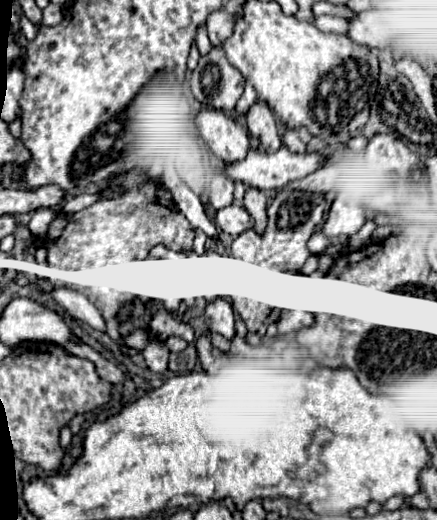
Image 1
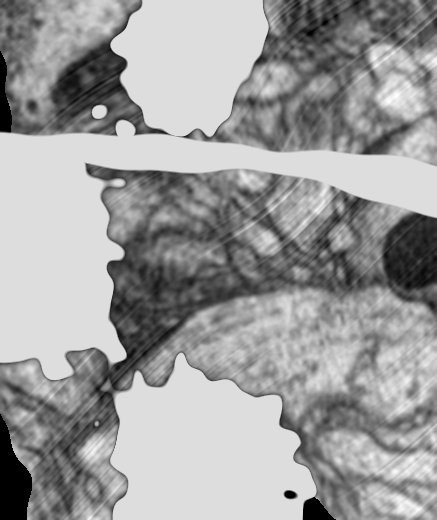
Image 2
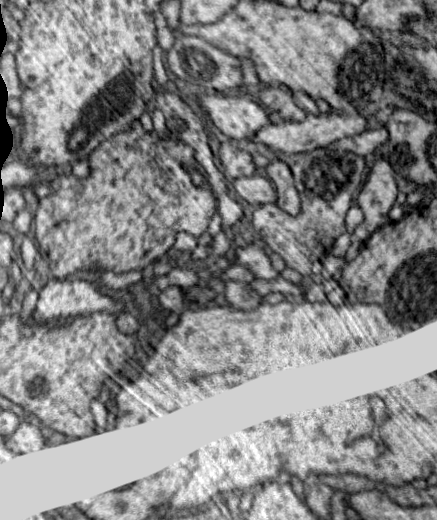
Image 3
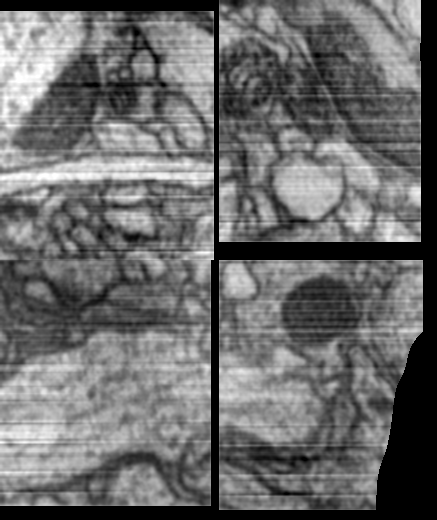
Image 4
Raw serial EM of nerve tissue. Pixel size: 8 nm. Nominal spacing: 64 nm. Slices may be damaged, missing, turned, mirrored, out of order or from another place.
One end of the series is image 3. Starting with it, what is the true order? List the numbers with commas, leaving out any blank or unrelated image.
3, 1, 2, 4

